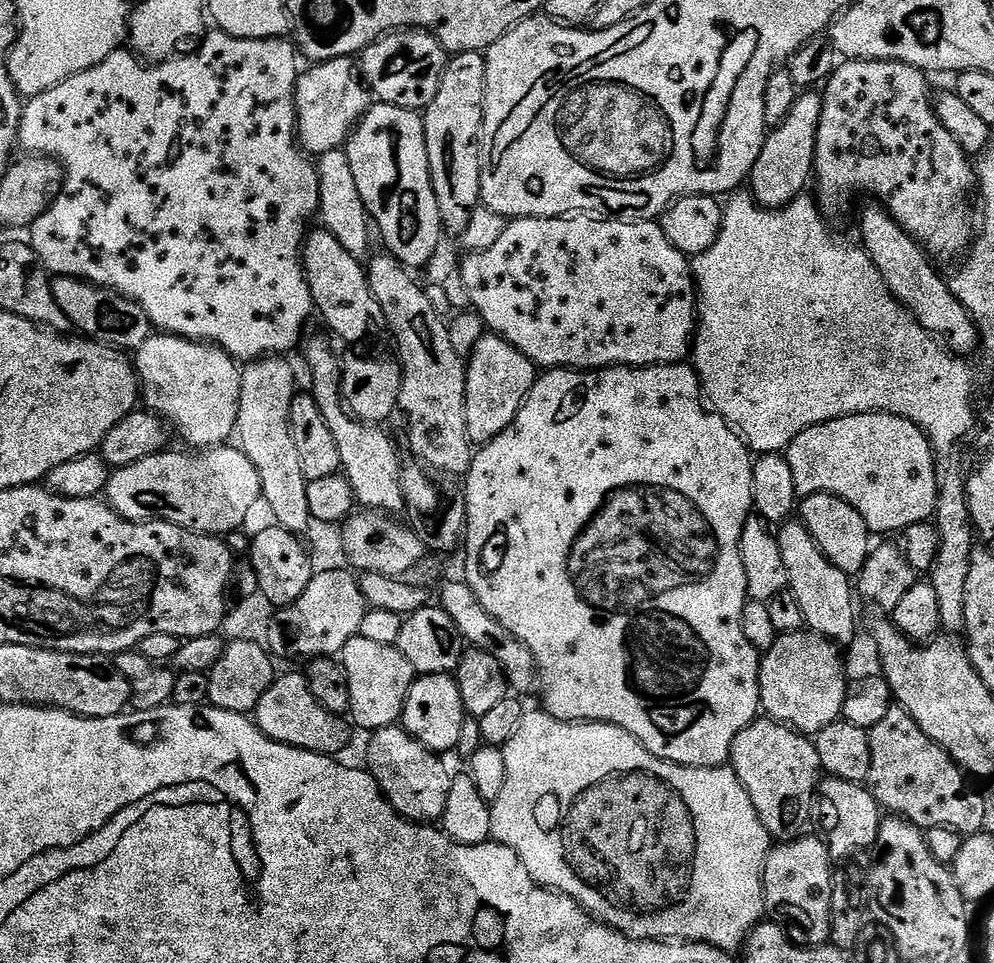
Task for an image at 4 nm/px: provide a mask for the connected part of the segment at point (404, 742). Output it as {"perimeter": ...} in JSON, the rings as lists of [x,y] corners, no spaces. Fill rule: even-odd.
{"perimeter":[[[393,726],[390,728],[378,728],[371,733],[372,741],[368,744],[368,764],[373,776],[380,782],[388,803],[404,817],[405,820],[413,822],[436,822],[443,817],[446,810],[446,798],[448,790],[446,780],[443,780],[444,768],[435,760],[433,753],[424,745],[405,732],[403,727]]]}

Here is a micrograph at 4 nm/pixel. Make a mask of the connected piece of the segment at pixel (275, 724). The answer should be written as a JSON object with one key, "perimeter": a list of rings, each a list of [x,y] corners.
{"perimeter":[[[296,672],[289,676],[277,675],[254,709],[254,723],[269,740],[330,757],[340,754],[336,752],[348,744],[348,728],[340,720],[343,719],[337,713],[326,711],[316,701],[307,679]]]}

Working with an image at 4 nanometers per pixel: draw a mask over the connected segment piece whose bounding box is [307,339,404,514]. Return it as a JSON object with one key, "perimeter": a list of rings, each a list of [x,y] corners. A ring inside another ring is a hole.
{"perimeter":[[[324,340],[307,341],[308,344],[308,372],[312,375],[312,388],[310,394],[318,402],[318,410],[322,410],[322,418],[326,418],[326,427],[330,429],[330,435],[334,438],[334,443],[338,445],[338,454],[340,455],[340,466],[343,475],[348,477],[350,486],[354,490],[357,501],[365,509],[379,510],[385,514],[396,514],[404,508],[404,494],[402,492],[402,482],[400,481],[400,470],[402,459],[396,453],[396,444],[383,431],[380,426],[373,426],[364,423],[363,420],[357,420],[351,412],[348,411],[342,399],[342,364],[334,353],[328,349],[328,344]]]}

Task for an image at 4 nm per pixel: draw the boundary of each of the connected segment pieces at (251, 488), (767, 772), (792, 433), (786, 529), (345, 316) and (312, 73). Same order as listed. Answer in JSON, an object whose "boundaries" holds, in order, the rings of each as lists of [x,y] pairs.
{"boundaries":[[[[221,446],[218,448],[210,448],[207,450],[197,451],[196,456],[183,456],[180,452],[171,452],[165,450],[162,452],[155,452],[153,456],[142,458],[138,462],[134,462],[125,468],[115,469],[109,475],[108,487],[106,489],[107,503],[116,511],[119,516],[127,520],[134,520],[137,522],[147,522],[149,520],[167,520],[170,524],[177,524],[179,528],[188,528],[191,532],[202,532],[205,534],[224,534],[220,532],[232,532],[248,515],[252,512],[252,507],[255,506],[256,500],[261,499],[262,493],[260,490],[260,479],[258,478],[258,470],[254,470],[254,462],[250,462],[250,458],[246,458],[246,454],[241,452],[236,446]]],[[[757,718],[738,738],[734,738],[734,746],[730,757],[730,766],[738,774],[742,786],[746,786],[746,794],[750,794],[750,802],[754,802],[754,810],[758,810],[758,818],[762,818],[762,826],[766,826],[769,836],[776,842],[787,842],[805,835],[808,819],[812,816],[812,799],[818,796],[818,785],[822,779],[822,769],[815,743],[802,732],[781,724],[771,718]]],[[[736,194],[731,197],[732,200],[729,204],[726,204],[724,208],[724,225],[720,227],[720,233],[718,238],[714,242],[714,246],[710,246],[708,252],[703,252],[699,258],[691,261],[692,275],[696,281],[696,291],[698,293],[698,327],[694,333],[694,347],[690,353],[691,359],[694,361],[694,367],[696,369],[697,376],[700,377],[700,386],[703,395],[706,397],[707,403],[714,409],[716,415],[720,416],[723,420],[728,421],[737,432],[740,433],[745,444],[749,449],[756,454],[780,454],[783,453],[790,446],[790,442],[794,442],[794,438],[798,438],[798,434],[802,434],[802,430],[806,430],[810,426],[818,426],[822,422],[830,422],[831,420],[837,420],[838,418],[846,418],[847,416],[853,416],[854,414],[866,414],[867,412],[888,412],[891,416],[901,416],[906,418],[910,422],[914,422],[928,435],[928,441],[932,444],[932,450],[936,453],[936,477],[938,478],[938,502],[936,503],[936,514],[934,517],[934,523],[936,529],[940,532],[940,549],[938,550],[938,558],[934,562],[932,571],[930,573],[930,582],[934,586],[934,594],[938,594],[938,610],[940,611],[940,622],[943,631],[948,634],[960,634],[964,632],[964,623],[966,622],[966,574],[970,574],[970,566],[972,565],[972,549],[974,547],[974,541],[972,541],[972,532],[974,533],[974,525],[972,522],[972,512],[968,508],[968,490],[966,487],[966,471],[964,472],[964,464],[960,461],[960,456],[956,453],[956,443],[967,434],[972,428],[972,423],[977,423],[978,416],[972,413],[972,368],[959,356],[953,356],[951,352],[945,350],[940,341],[933,340],[930,333],[925,330],[921,324],[916,321],[916,315],[911,310],[900,303],[899,300],[893,296],[892,291],[886,286],[886,282],[882,278],[882,274],[872,264],[871,258],[863,247],[859,243],[847,244],[840,236],[835,236],[834,233],[828,229],[826,221],[820,217],[822,208],[815,199],[812,200],[808,197],[808,194],[801,194],[796,199],[791,200],[785,208],[778,208],[775,210],[769,210],[761,208],[756,203],[755,199],[751,195],[745,194],[740,196]]],[[[792,518],[779,525],[776,541],[782,550],[782,563],[786,565],[788,590],[802,606],[805,625],[839,645],[849,645],[858,629],[854,588],[850,586],[849,573],[838,570],[838,566],[834,566],[834,562],[822,554],[818,542],[814,542],[810,530],[799,519]]],[[[323,226],[317,228],[317,232],[307,233],[304,242],[304,273],[312,291],[315,311],[328,323],[329,330],[338,339],[345,340],[348,344],[356,344],[359,340],[367,338],[368,331],[375,326],[376,320],[378,324],[381,319],[380,307],[374,294],[370,294],[370,282],[365,265],[354,254],[350,254],[350,250],[346,250],[346,246],[342,246],[342,242],[338,242],[338,238],[334,238],[334,234],[330,234],[327,228]]],[[[343,56],[337,60],[317,63],[309,72],[301,71],[296,82],[296,131],[299,143],[305,152],[316,158],[319,158],[323,152],[344,148],[369,107],[370,92],[355,59]]]]}

